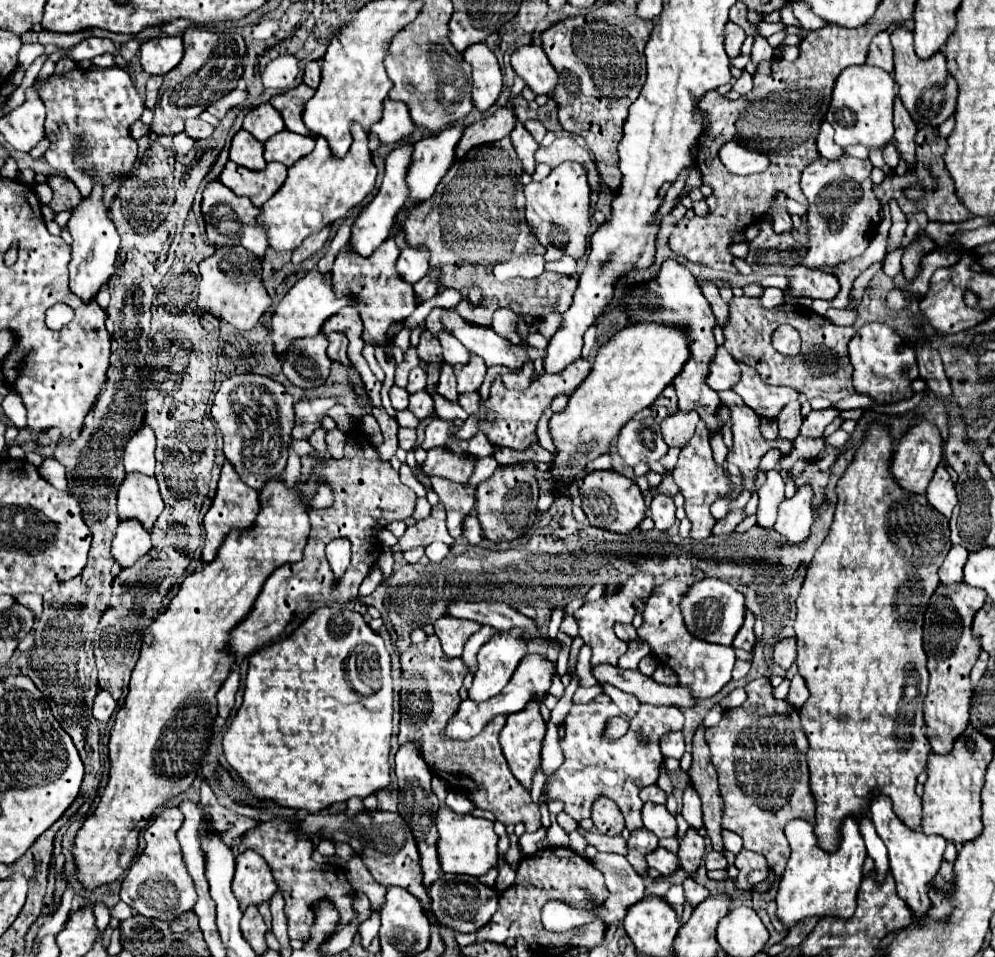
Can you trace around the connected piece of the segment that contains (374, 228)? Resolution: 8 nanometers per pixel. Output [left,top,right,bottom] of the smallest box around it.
[349,144,413,256]

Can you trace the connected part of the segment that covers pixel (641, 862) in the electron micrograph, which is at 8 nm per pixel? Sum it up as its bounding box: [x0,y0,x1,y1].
[627,828,659,880]

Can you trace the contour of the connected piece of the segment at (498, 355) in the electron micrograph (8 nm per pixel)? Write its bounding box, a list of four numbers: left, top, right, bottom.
[443,310,545,370]

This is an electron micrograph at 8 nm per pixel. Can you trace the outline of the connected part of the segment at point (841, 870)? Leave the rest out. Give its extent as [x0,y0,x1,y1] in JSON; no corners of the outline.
[777,818,867,928]

